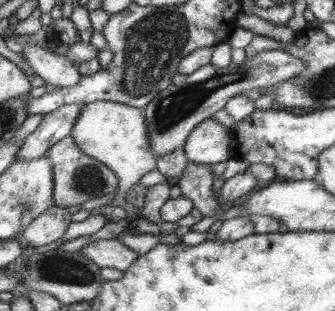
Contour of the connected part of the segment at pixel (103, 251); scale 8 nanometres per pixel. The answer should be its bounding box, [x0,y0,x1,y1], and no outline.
[80,238,140,272]

